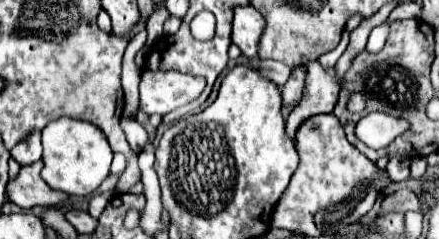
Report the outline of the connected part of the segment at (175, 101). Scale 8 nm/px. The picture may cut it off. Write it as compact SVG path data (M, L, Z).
M143 72L141 74L141 112L165 116L195 98L205 88L205 78L181 72Z

